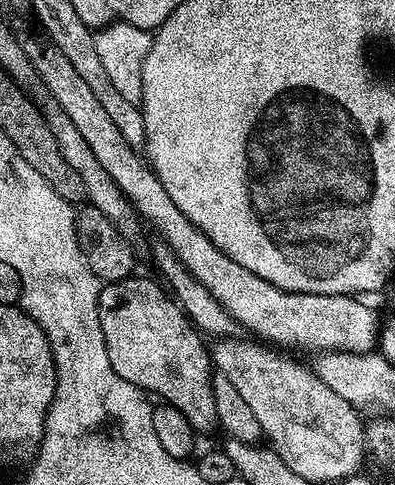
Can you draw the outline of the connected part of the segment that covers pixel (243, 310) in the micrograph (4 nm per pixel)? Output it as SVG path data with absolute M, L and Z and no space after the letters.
M49 43L43 45L42 57L33 58L41 84L46 84L47 89L54 94L53 100L78 127L100 165L108 171L108 175L126 194L137 212L143 218L148 217L158 227L166 239L165 244L173 250L178 261L197 281L208 287L208 291L234 316L239 326L244 325L256 333L257 338L275 346L299 345L302 349L327 353L369 353L379 344L379 310L364 307L357 296L284 291L268 283L268 279L252 275L252 271L248 271L248 267L240 267L236 259L228 259L228 255L224 255L224 251L220 251L220 247L216 247L216 243L212 243L212 239L208 239L208 235L197 229L186 218L184 211L180 211L180 207L172 203L172 195L164 191L162 180L154 174L143 154L131 147L128 139L124 139L120 127L112 123L112 118L108 111L104 111L100 99L96 99L76 67L68 63L64 51Z

